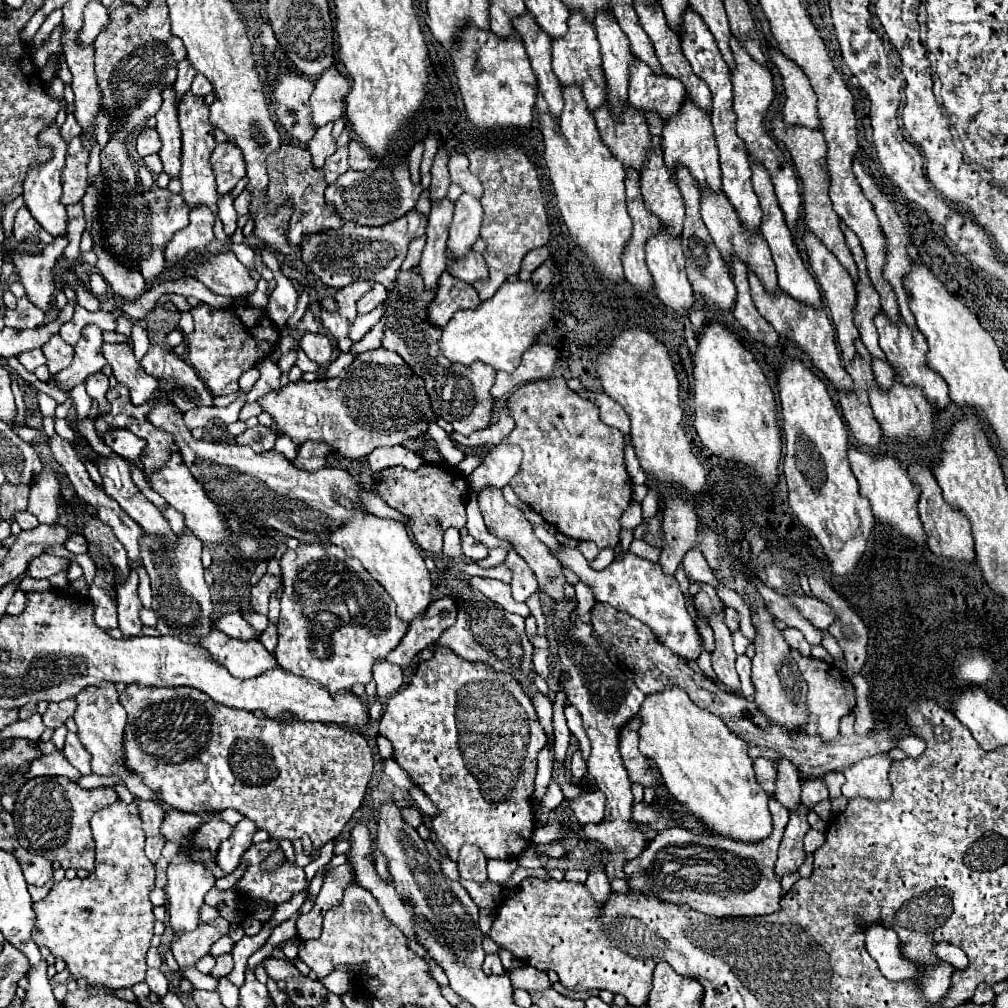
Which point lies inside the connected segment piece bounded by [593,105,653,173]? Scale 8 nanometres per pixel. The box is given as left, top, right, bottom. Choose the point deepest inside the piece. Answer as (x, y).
(630, 141)

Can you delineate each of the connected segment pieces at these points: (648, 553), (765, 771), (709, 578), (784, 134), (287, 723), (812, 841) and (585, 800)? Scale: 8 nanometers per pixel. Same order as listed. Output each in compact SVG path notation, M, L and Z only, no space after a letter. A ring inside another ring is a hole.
M633 541L631 547L629 547L629 553L633 553L633 555L637 555L641 559L647 559L647 561L653 561L655 563L661 551L657 547L645 543L645 541Z
M757 757L755 763L755 777L759 781L759 785L767 791L767 793L773 793L773 783L775 783L775 765L765 759L765 757Z
M693 547L693 549L687 551L687 555L683 559L683 569L685 569L687 577L693 579L693 581L703 581L703 583L709 583L709 585L717 583L715 575L709 573L707 561L698 548Z
M781 119L773 121L773 135L785 143L787 151L791 153L793 165L797 169L797 175L801 179L801 187L803 187L803 209L805 209L805 225L809 231L813 231L819 241L839 259L839 263L849 271L851 279L855 283L857 281L857 265L851 257L851 251L845 243L845 235L839 227L841 219L835 213L831 199L829 199L829 185L831 185L831 177L829 177L829 169L827 169L827 143L823 139L823 133L819 129L809 129L809 127L791 127L785 125Z
M127 685L119 701L127 711L125 759L129 767L141 773L145 783L157 789L161 799L175 809L187 813L235 809L259 829L265 829L275 841L297 841L309 835L309 857L317 859L321 847L339 835L365 797L373 771L373 755L367 739L353 729L295 717L257 719L251 711L217 705L193 687L141 689Z
M811 829L811 831L805 835L805 851L807 851L807 853L815 853L823 843L825 843L825 833L821 833L821 831Z
M581 791L577 801L571 801L571 809L579 823L601 823L605 811L605 795L601 791Z

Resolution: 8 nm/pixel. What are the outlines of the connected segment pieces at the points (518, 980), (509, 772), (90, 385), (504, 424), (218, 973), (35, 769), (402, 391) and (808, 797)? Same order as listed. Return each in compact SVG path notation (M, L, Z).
M523 965L523 967L509 971L509 977L511 977L513 987L521 987L525 991L533 991L533 989L539 991L539 985L545 985L545 987L551 985L545 971L539 971L539 969L529 967L529 965Z
M437 649L435 655L429 661L421 661L417 665L417 671L411 679L411 683L397 691L395 695L389 697L385 711L381 715L379 721L379 733L385 735L391 743L393 743L393 759L407 771L407 775L411 777L411 781L433 801L433 805L439 809L437 815L431 817L431 827L435 833L435 839L439 843L439 847L445 849L447 857L451 861L457 861L459 851L465 843L477 845L487 859L517 859L527 845L533 843L533 833L535 833L535 809L533 809L533 791L535 791L535 771L537 771L537 751L547 743L547 735L543 731L543 727L539 725L535 707L531 703L531 699L525 695L523 687L513 681L511 677L507 677L507 673L497 673L493 669L489 669L489 665L481 665L481 663L469 663L453 653L449 653L449 649Z
M99 371L99 373L95 373L93 377L89 377L85 381L85 387L87 387L89 397L93 397L99 403L99 413L107 413L109 411L109 403L105 401L105 393L109 389L109 379Z
M503 411L499 421L493 423L489 429L485 429L483 433L475 433L473 437L461 437L459 433L453 433L453 439L465 443L467 447L479 447L479 445L497 445L501 441L501 437L505 437L509 433L509 429L513 429L513 421L509 421L509 415Z
M219 955L219 957L217 957L217 965L213 967L211 975L213 975L213 977L225 977L227 973L231 973L231 969L233 969L233 959L231 959L231 955Z
M55 751L51 755L43 755L39 757L27 771L27 777L39 777L39 775L65 775L71 781L77 781L81 775L77 773L77 769L73 769L69 765L69 761L65 761L65 755L61 751Z
M379 347L357 355L343 371L335 379L287 383L279 391L259 397L257 403L293 443L323 441L347 459L359 459L377 447L391 447L405 443L409 437L419 437L427 431L429 419L435 419L421 377L397 353Z
M811 779L803 783L801 805L805 805L811 811L823 799L829 799L829 793L827 793L827 787L821 783L821 779Z

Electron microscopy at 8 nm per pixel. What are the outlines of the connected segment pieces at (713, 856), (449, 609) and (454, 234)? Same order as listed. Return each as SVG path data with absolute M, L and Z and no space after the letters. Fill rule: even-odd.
M775 799L769 801L769 809L773 813L773 837L767 837L761 845L735 843L717 835L703 837L689 833L687 829L667 829L657 833L655 839L647 843L643 853L625 865L629 889L653 895L667 903L689 905L699 913L715 917L753 917L775 913L783 891L777 877L773 877L773 865L777 861L777 849L789 811ZM679 849L685 849L685 853Z
M441 597L429 605L425 611L425 621L411 621L401 643L387 655L389 661L409 667L413 655L421 653L427 645L437 641L445 629L449 629L457 619L457 601L453 597Z
M463 193L455 203L455 215L449 227L447 249L453 259L461 259L471 251L473 243L479 239L481 217L483 217L481 203L475 197Z

